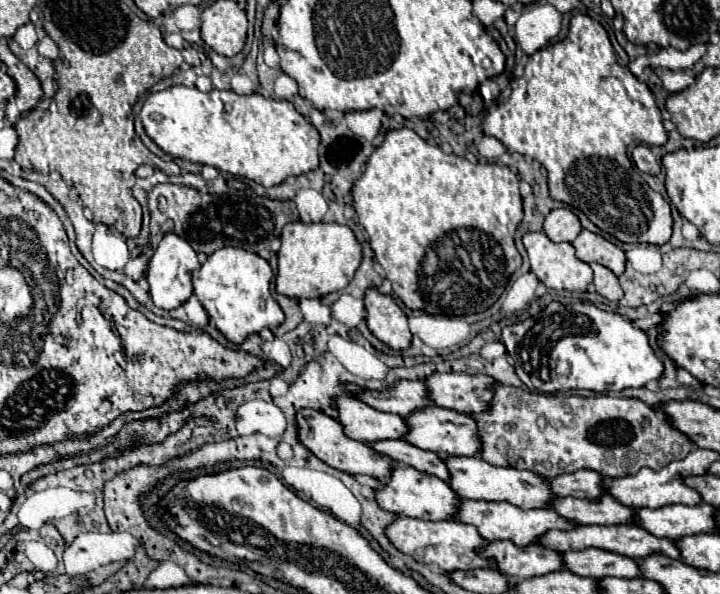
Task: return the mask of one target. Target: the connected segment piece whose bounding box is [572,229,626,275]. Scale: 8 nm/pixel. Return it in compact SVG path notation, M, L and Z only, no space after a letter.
M582 229L582 233L572 243L576 247L576 257L586 263L602 263L604 267L612 269L616 275L622 275L626 269L626 253L604 239L602 235L596 235L588 229Z

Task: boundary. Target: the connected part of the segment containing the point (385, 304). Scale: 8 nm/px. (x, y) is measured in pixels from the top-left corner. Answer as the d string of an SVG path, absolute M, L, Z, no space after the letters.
M370 285L364 295L366 323L368 329L392 349L406 349L410 345L412 333L408 329L406 313L394 301L394 297L382 295L376 285Z

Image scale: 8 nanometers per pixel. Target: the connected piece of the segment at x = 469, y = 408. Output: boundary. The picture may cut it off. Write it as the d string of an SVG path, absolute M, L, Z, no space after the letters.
M434 371L424 379L430 403L458 413L480 413L492 401L496 381L464 373Z

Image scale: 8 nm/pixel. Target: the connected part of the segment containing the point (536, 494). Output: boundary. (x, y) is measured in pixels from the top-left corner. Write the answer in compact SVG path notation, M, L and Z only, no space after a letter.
M444 457L444 463L450 473L450 487L460 499L474 499L474 501L508 501L520 509L540 509L546 507L552 499L550 487L544 477L532 471L520 471L514 467L496 467L480 457Z

